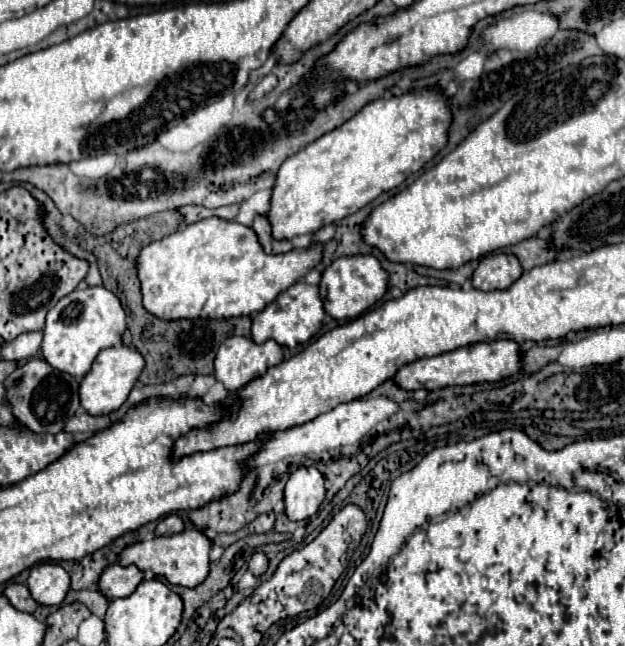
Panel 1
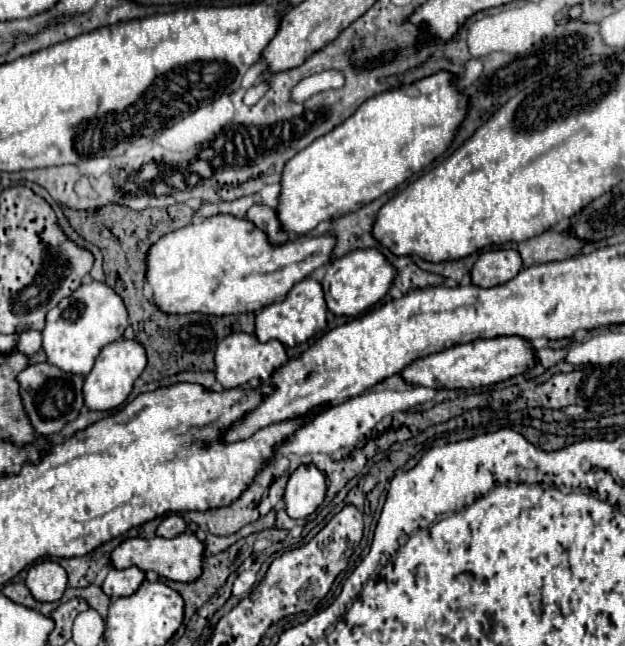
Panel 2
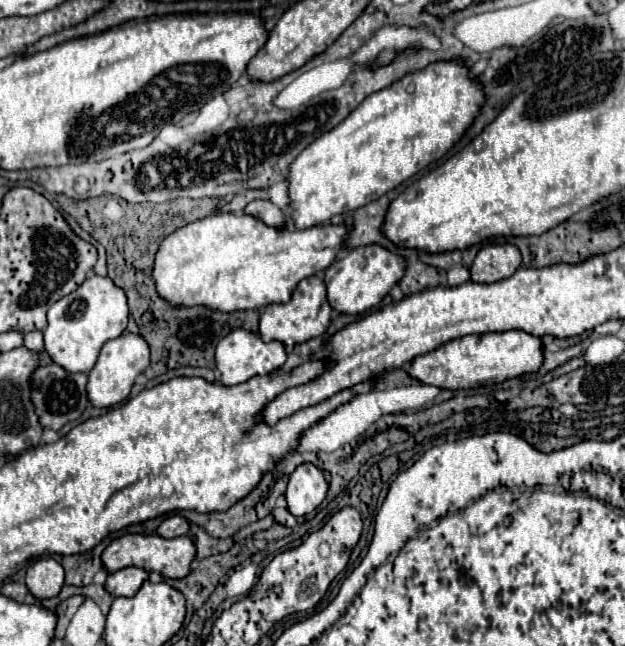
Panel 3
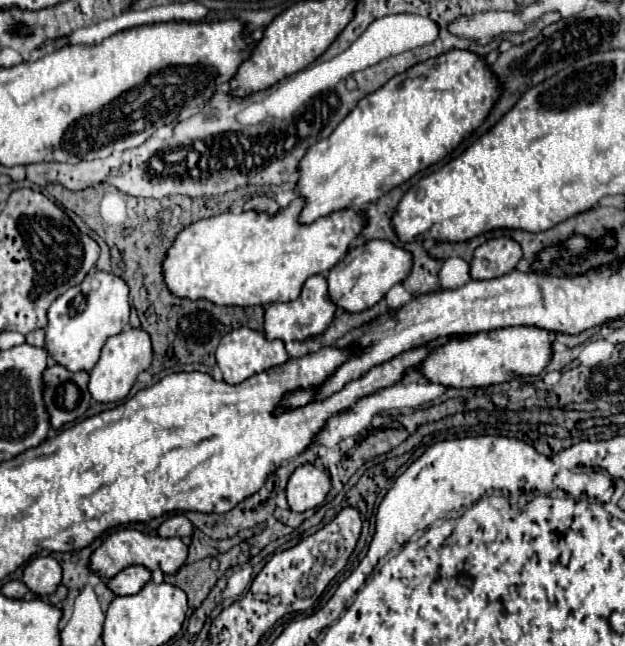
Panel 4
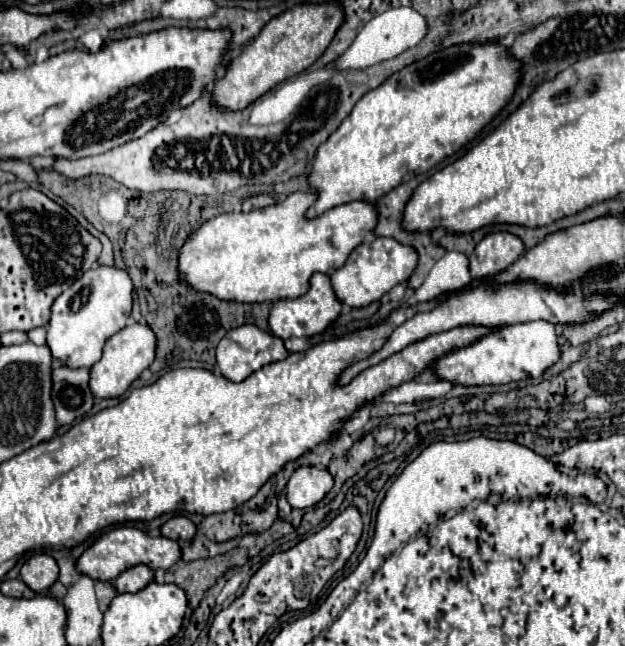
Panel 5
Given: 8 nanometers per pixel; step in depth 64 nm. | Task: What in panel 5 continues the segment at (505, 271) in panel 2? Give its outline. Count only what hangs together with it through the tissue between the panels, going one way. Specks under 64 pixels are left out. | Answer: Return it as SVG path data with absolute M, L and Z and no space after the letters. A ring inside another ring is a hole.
M490 232L474 248L470 256L472 278L486 278L508 268L518 256L524 254L524 244L510 232Z

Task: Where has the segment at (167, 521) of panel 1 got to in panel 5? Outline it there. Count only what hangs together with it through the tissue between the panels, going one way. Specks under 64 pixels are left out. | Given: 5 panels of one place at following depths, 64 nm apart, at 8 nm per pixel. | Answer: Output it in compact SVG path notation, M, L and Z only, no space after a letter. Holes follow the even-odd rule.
M174 516L162 526L162 536L170 540L192 540L196 526L186 516Z

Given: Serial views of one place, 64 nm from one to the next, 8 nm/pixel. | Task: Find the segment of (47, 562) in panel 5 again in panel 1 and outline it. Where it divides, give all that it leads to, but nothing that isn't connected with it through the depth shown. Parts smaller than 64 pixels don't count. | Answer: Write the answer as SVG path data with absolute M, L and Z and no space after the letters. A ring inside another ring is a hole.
M36 564L30 568L28 588L38 604L60 606L70 590L70 576L58 564Z

